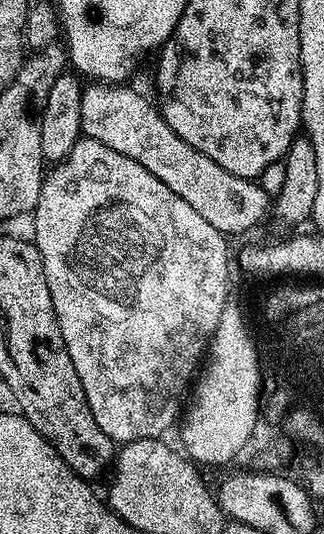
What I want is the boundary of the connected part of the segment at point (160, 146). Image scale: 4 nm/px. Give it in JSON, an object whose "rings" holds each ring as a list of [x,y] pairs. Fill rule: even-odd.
{"rings":[[[92,83],[85,88],[82,95],[83,136],[98,139],[98,143],[110,147],[110,151],[118,151],[118,155],[126,155],[126,159],[142,163],[142,167],[146,167],[150,175],[162,179],[162,183],[166,183],[166,187],[170,187],[174,195],[182,195],[182,199],[186,199],[186,203],[190,203],[190,207],[194,207],[194,211],[198,211],[198,215],[202,215],[202,219],[206,219],[210,227],[222,234],[248,233],[270,213],[270,196],[259,183],[234,175],[226,171],[226,167],[218,167],[218,163],[214,163],[210,155],[206,155],[201,149],[190,147],[190,143],[186,143],[186,139],[182,139],[182,135],[178,135],[174,127],[170,127],[170,123],[166,123],[157,102],[151,96],[143,97],[130,86],[128,83]]]}

